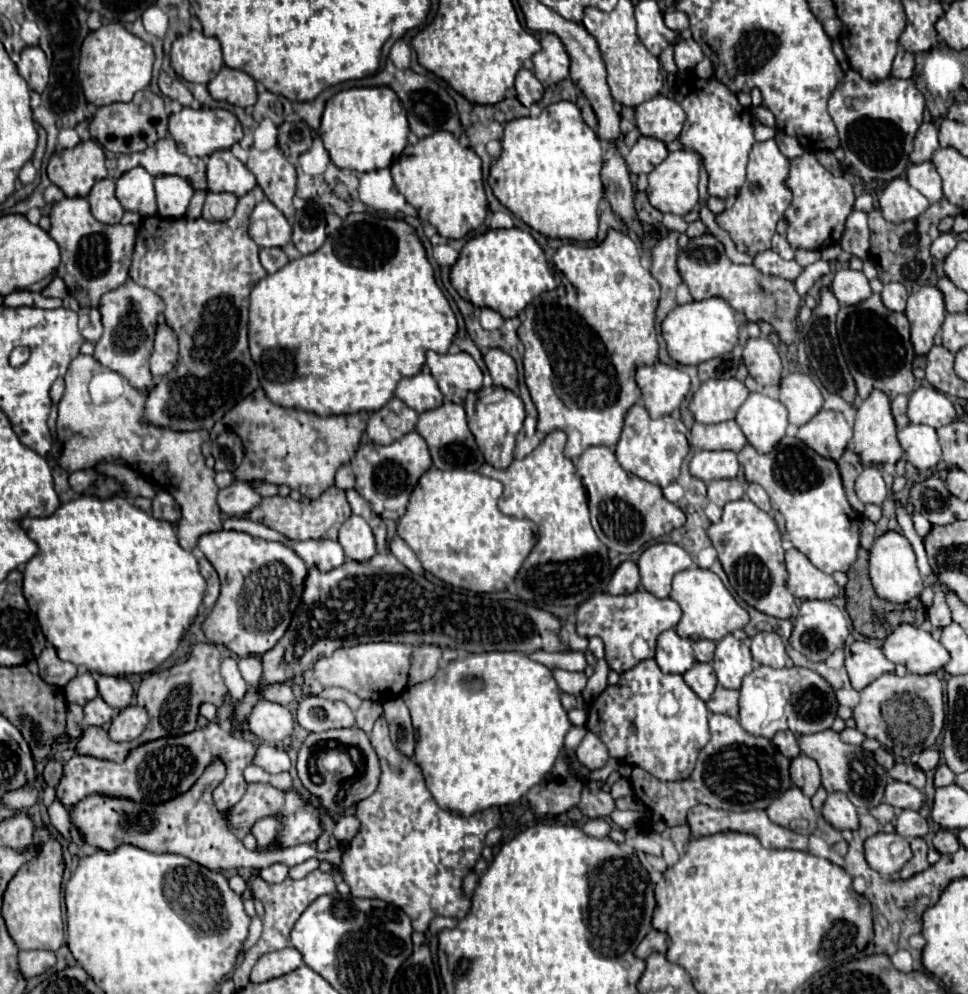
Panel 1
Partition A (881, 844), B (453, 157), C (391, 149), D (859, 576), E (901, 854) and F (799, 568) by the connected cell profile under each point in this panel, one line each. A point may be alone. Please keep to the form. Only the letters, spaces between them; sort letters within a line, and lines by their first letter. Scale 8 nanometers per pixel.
A E
B
C
D
F

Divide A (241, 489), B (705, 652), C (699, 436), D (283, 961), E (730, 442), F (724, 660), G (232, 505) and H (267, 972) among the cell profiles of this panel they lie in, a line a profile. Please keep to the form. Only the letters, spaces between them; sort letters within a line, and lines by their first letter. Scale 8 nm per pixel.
A G
B
C E
D H
F

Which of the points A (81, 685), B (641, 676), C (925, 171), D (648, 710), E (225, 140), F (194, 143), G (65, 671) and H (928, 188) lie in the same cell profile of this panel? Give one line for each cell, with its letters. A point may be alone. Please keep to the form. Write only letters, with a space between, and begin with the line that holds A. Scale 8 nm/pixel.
A
B D
C H
E F
G

